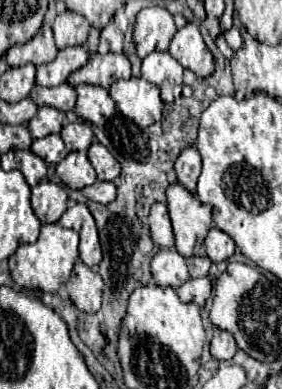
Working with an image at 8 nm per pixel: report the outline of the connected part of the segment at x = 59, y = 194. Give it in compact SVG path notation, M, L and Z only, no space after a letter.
M49 180L39 182L31 194L33 212L41 220L41 224L57 222L67 210L67 202L69 202L67 190Z

